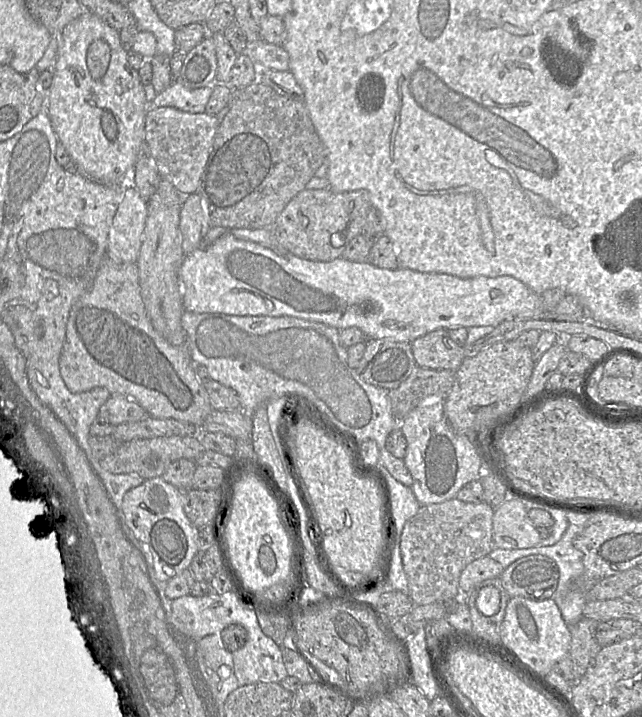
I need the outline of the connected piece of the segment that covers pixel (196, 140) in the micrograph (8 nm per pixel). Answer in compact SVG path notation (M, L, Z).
M174 107L148 109L145 115L147 155L155 163L160 176L169 180L178 192L188 196L197 192L212 152L219 126L215 115L189 113Z

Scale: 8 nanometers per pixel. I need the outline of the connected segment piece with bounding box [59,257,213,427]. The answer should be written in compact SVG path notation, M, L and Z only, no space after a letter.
M105 257L97 271L90 290L79 298L71 308L67 323L66 339L59 360L59 368L64 382L71 392L82 393L97 387L105 388L111 395L123 395L132 399L143 407L150 416L155 418L173 418L201 427L206 418L213 411L207 391L195 373L194 362L191 359L189 347L187 346L187 335L186 344L176 346L169 343L153 327L141 296L137 263L120 264L109 257Z

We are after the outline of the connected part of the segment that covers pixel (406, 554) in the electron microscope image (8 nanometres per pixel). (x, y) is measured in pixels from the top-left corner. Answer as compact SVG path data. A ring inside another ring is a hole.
M456 497L435 504L421 505L415 516L404 525L401 536L401 554L407 575L409 596L414 605L434 602L456 602L459 597L459 578L464 568L476 559L487 556L494 549L493 515L488 503L469 503Z

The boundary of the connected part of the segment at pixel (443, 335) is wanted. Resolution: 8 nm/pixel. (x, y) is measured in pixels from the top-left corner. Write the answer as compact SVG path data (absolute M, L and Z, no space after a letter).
M447 329L431 331L416 338L411 344L419 367L456 371L465 358L463 346L449 336Z

